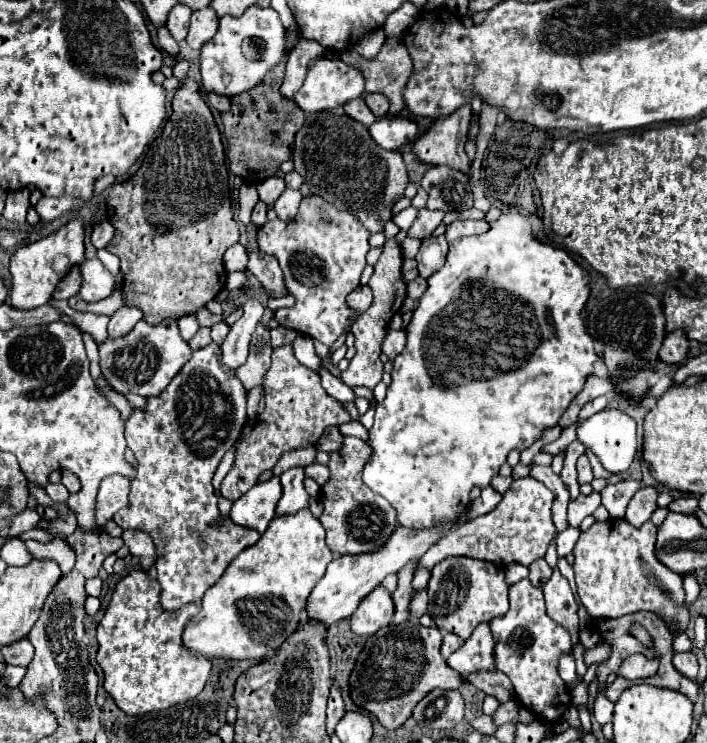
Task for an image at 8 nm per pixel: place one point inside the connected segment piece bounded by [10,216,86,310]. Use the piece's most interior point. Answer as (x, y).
(34, 277)

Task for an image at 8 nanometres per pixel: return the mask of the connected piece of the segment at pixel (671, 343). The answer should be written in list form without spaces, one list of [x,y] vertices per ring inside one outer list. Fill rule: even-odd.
[[[674,330],[666,336],[660,348],[660,360],[670,362],[670,364],[682,364],[688,356],[688,350],[690,350],[690,344],[688,344],[686,334],[682,330]]]

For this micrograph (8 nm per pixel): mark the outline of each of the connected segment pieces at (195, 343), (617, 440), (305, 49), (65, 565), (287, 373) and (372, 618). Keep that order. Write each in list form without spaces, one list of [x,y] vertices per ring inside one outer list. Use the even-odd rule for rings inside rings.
[[[200,328],[198,334],[196,334],[188,344],[190,344],[192,350],[198,350],[198,348],[202,348],[202,346],[208,346],[210,342],[212,342],[212,338],[210,338],[210,328]]]
[[[606,408],[582,422],[578,422],[578,440],[584,444],[586,450],[592,450],[600,464],[612,472],[612,474],[620,474],[626,472],[638,452],[638,440],[636,440],[636,422],[634,418],[630,418],[626,412],[618,410],[618,408]]]
[[[300,40],[298,46],[294,46],[290,50],[290,58],[286,62],[286,76],[284,82],[280,86],[280,94],[286,100],[294,100],[294,92],[298,92],[298,88],[302,86],[302,80],[306,78],[308,66],[310,62],[318,60],[324,56],[324,48],[318,42],[310,42],[310,40]]]
[[[54,538],[50,544],[40,544],[40,542],[34,542],[34,540],[26,540],[26,548],[28,552],[34,556],[34,558],[48,558],[50,560],[56,560],[60,564],[60,570],[62,570],[62,576],[70,574],[72,568],[74,568],[74,550],[60,538]]]
[[[282,346],[272,352],[272,366],[264,376],[262,386],[266,392],[266,410],[256,418],[252,434],[240,442],[234,466],[220,486],[220,494],[232,502],[248,492],[264,470],[274,468],[284,452],[314,446],[328,426],[350,422],[350,414],[344,406],[332,396],[326,396],[318,374],[294,358],[292,346]]]
[[[378,586],[374,592],[370,592],[370,596],[366,596],[366,600],[362,600],[354,616],[350,616],[352,632],[358,636],[372,636],[374,632],[390,624],[392,614],[394,602],[390,598],[390,592]]]

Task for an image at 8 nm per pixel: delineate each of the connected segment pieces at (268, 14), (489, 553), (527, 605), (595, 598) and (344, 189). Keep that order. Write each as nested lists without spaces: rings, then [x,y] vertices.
[[[252,6],[240,18],[224,16],[216,36],[200,52],[200,72],[206,92],[224,94],[228,98],[262,84],[262,76],[276,68],[288,54],[286,30],[272,8]]]
[[[532,476],[518,478],[512,482],[510,490],[504,494],[502,502],[486,516],[468,520],[464,524],[458,524],[450,534],[446,534],[438,544],[434,544],[418,562],[416,570],[426,568],[432,570],[434,564],[448,556],[472,556],[480,560],[494,562],[498,566],[506,566],[510,562],[520,562],[524,566],[530,566],[536,558],[546,554],[546,548],[556,534],[556,528],[552,526],[552,492]]]
[[[528,578],[512,584],[510,610],[490,622],[490,632],[496,640],[494,666],[510,678],[520,704],[540,720],[550,724],[558,722],[572,702],[566,682],[558,674],[558,660],[564,654],[572,654],[572,640],[570,634],[546,614],[542,590],[532,586]]]
[[[626,520],[594,522],[580,534],[574,546],[574,574],[578,596],[592,618],[618,618],[638,610],[658,612],[662,620],[670,624],[676,620],[680,632],[686,630],[688,610],[684,606],[682,576],[670,572],[656,560],[654,554],[656,526],[648,520],[640,528],[634,528]]]
[[[342,106],[306,114],[306,122],[294,138],[292,160],[312,194],[328,200],[336,208],[350,208],[362,222],[388,222],[392,218],[390,208],[404,196],[404,188],[408,186],[402,154],[398,150],[378,148],[368,128],[350,120]]]

